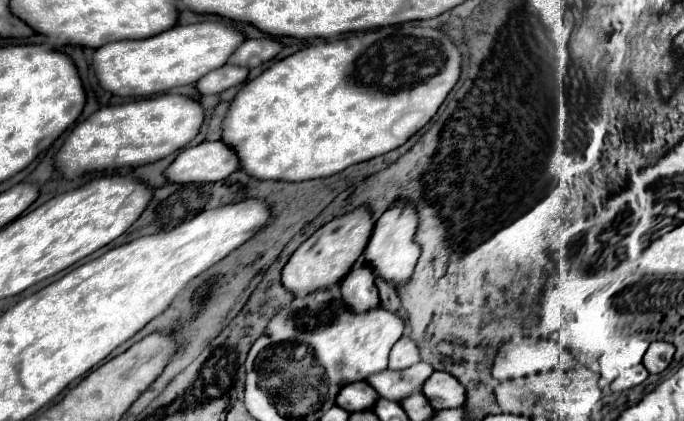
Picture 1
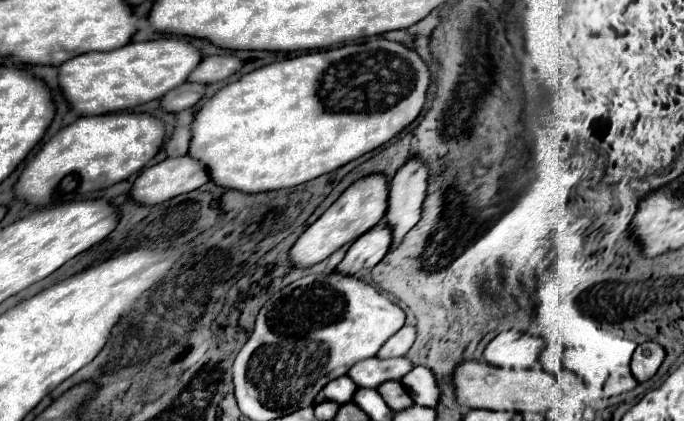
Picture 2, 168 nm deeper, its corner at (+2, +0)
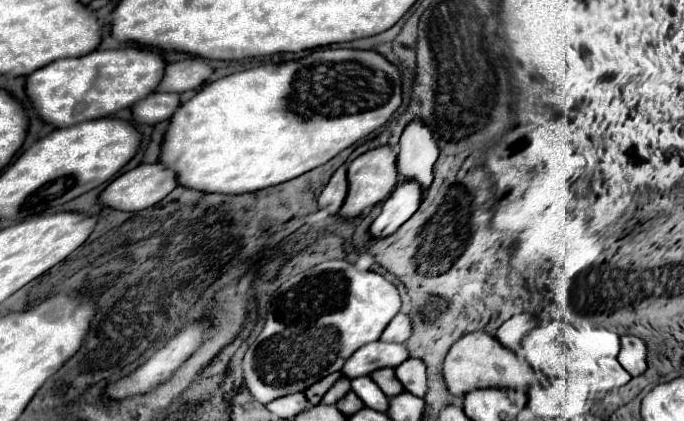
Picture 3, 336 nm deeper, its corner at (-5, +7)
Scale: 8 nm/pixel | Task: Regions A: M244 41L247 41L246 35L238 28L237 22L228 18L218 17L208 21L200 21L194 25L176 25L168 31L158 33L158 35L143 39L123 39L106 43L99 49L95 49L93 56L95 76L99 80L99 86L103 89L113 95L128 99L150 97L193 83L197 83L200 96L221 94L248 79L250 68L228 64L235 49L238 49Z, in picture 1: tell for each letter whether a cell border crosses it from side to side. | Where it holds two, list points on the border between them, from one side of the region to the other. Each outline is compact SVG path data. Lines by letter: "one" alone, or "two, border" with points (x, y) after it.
A: two, border (227, 64), (210, 70), (196, 82)

